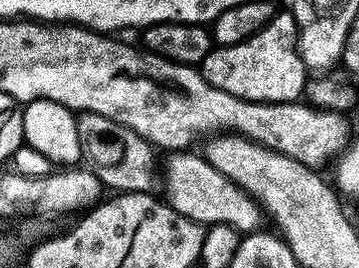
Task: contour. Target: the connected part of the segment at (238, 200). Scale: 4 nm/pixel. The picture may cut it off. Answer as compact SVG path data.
M176 152L168 162L168 205L179 214L190 220L199 222L205 227L226 224L241 232L256 232L261 229L260 212L262 206L247 191L243 190L234 180L230 180L218 168L208 163L207 157L200 158L193 152Z

